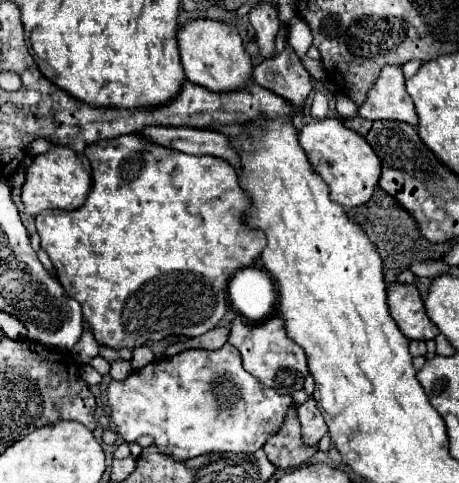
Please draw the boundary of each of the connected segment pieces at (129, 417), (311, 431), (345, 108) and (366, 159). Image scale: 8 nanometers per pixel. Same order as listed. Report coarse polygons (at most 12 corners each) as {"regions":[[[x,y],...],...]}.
{"regions":[[[232,344],[106,388],[124,442],[256,452],[292,404]],[[312,374],[304,380],[308,400],[298,418],[306,444],[318,444],[328,432],[314,398]],[[346,94],[336,96],[336,110],[344,120],[358,114]],[[340,118],[306,124],[298,142],[344,208],[370,200],[380,158]]]}

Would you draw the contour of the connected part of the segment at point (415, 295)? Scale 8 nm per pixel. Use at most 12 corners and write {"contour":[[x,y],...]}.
{"contour":[[414,284],[386,288],[390,314],[408,340],[440,334]]}

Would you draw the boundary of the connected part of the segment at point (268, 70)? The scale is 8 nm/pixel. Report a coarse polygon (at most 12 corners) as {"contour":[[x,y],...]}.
{"contour":[[288,40],[274,60],[254,68],[254,82],[300,110],[314,90]]}

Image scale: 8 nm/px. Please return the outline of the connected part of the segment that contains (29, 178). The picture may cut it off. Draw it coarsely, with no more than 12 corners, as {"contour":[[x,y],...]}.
{"contour":[[64,146],[34,156],[24,212],[78,210],[90,192],[86,158]]}

